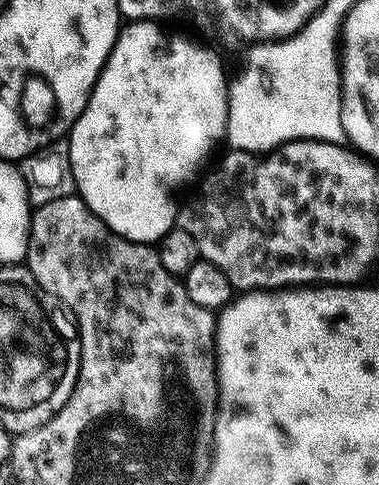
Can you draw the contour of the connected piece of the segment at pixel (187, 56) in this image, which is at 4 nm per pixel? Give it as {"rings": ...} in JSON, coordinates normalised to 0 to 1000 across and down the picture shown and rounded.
{"rings":[[[340,43],[322,54],[309,68],[309,82],[293,101],[293,109],[277,128],[277,140],[266,144],[266,157],[251,167],[240,200],[219,225],[214,239],[193,252],[182,268],[177,293],[182,297],[182,330],[193,351],[193,384],[214,412],[272,454],[282,466],[327,493],[343,493],[359,501],[412,503],[438,480],[456,474],[467,458],[472,410],[456,400],[485,377],[517,371],[533,359],[530,328],[541,328],[573,303],[573,293],[596,285],[594,260],[604,239],[604,171],[573,113],[551,97],[528,97],[478,72],[443,72],[427,49],[414,43]]]}

